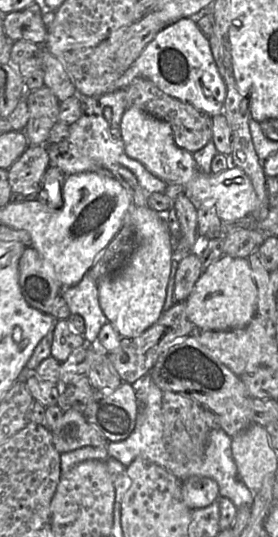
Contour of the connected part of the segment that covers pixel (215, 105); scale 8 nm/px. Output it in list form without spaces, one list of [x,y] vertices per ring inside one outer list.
[[[180,19],[159,31],[116,81],[115,90],[124,90],[137,78],[152,81],[165,94],[192,105],[210,117],[223,112],[226,85],[212,56],[209,39],[192,19]]]

